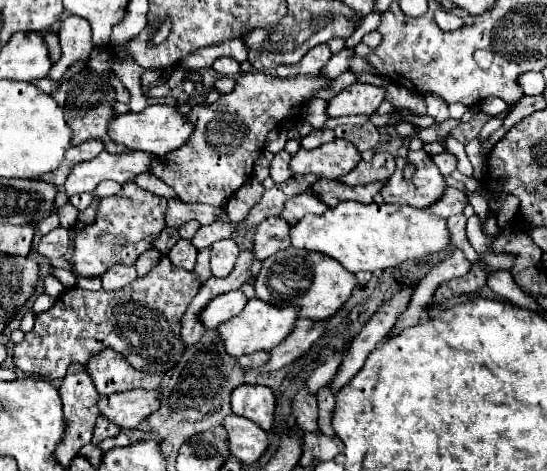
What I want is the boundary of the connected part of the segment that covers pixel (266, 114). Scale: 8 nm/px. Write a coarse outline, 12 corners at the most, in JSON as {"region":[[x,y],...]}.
{"region":[[243,74],[197,104],[187,144],[149,172],[223,206],[267,132],[329,80]]}

